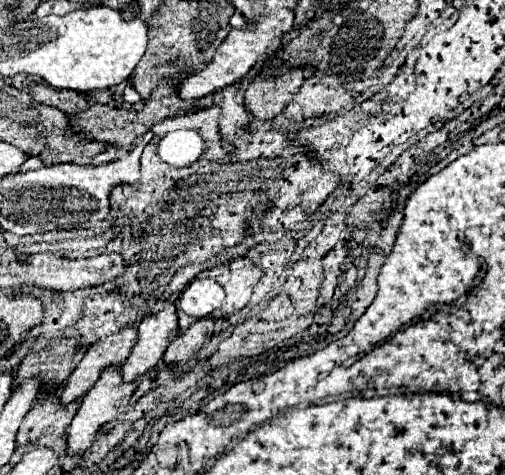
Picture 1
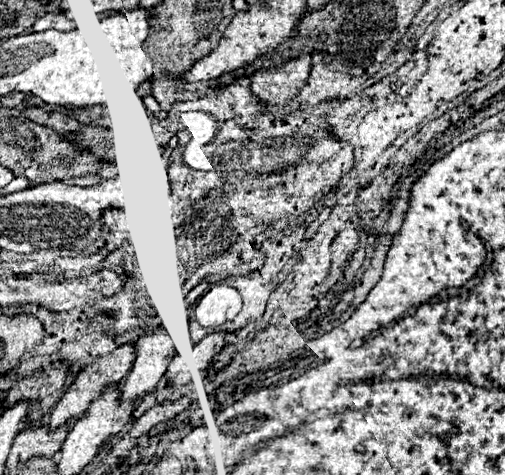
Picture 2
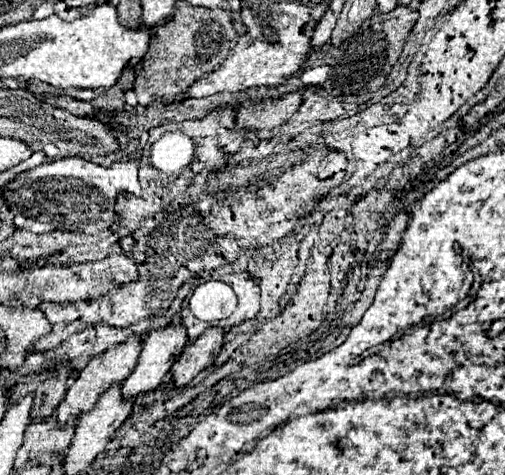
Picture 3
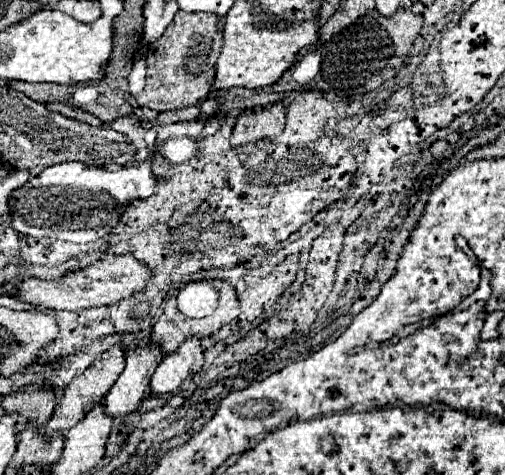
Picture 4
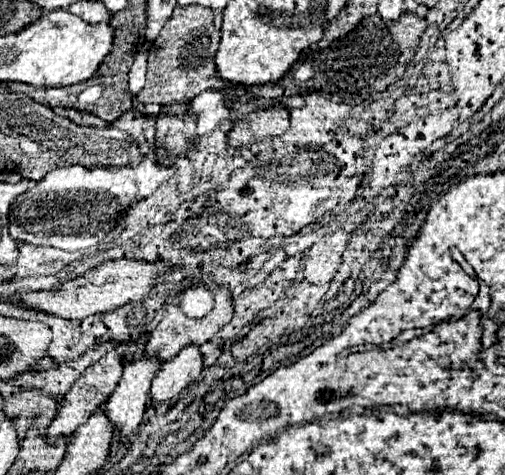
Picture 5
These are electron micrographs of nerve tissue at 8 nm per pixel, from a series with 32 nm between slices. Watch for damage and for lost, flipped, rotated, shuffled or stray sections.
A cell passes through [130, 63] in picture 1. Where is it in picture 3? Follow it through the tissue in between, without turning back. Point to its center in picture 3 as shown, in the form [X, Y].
[92, 53]

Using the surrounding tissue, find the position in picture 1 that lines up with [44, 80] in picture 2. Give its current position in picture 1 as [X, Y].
[49, 64]

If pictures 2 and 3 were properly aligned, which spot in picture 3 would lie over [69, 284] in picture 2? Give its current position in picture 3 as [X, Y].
[75, 268]

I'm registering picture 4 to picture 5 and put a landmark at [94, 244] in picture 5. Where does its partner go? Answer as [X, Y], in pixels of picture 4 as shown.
[99, 240]

